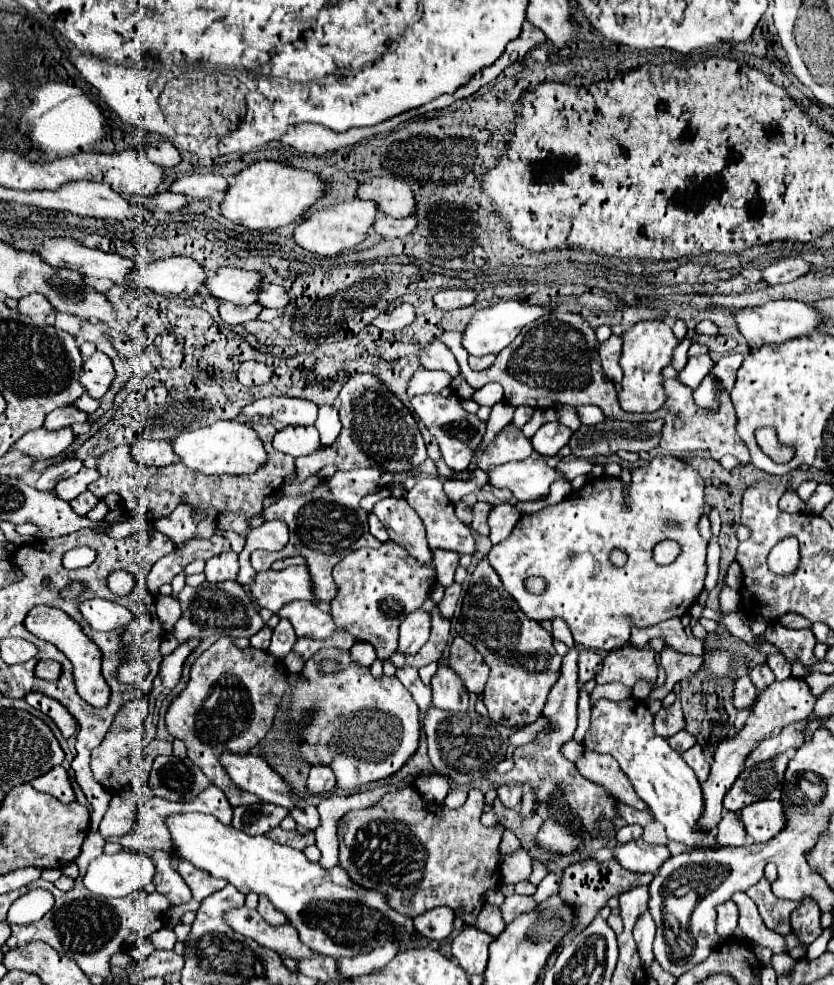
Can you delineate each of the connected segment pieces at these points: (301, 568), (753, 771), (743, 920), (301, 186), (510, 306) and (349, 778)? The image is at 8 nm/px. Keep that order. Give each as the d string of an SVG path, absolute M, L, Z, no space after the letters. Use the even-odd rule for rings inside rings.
M292 565L282 571L262 571L256 575L250 591L252 599L272 613L282 609L282 605L290 601L316 601L314 585L310 581L310 571L306 569L306 565Z
M778 755L742 771L726 793L724 807L728 811L740 811L742 807L762 799L780 799L786 765L788 755Z
M734 893L732 901L738 905L740 911L740 919L738 919L738 927L742 929L744 937L760 947L768 947L772 953L786 953L786 941L782 935L778 935L776 931L766 929L758 907L754 905L754 901L750 901L744 893Z
M258 161L236 175L220 211L226 219L248 229L278 229L298 221L306 209L322 199L324 189L326 181L318 173L296 169L278 161Z
M502 301L498 305L486 307L472 317L472 319L476 319L476 323L468 323L468 327L462 335L464 337L462 345L466 347L466 351L470 355L476 355L476 357L482 357L482 355L488 355L488 353L500 353L504 347L508 347L514 341L514 337L522 331L524 325L542 317L542 309L544 309L544 315L546 315L546 313L554 311L556 307L538 307L538 305L536 307L524 307L518 301Z
M324 649L316 653L316 657L312 657L304 665L304 669L300 671L300 677L302 679L294 685L294 701L292 701L292 715L290 715L290 721L298 723L298 731L306 739L306 745L302 745L300 749L300 757L310 761L312 765L330 763L330 767L336 773L336 787L352 791L370 781L384 779L396 773L418 749L420 711L410 691L396 677L374 679L368 667L358 667L356 663L352 663L348 651L338 651L338 649ZM324 659L338 661L340 669L336 675L318 673L318 661L324 661ZM304 713L310 713L312 717L302 721Z

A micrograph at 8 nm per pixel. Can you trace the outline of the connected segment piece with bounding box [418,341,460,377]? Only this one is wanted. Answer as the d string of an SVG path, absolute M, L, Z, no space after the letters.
M432 341L428 349L418 353L418 359L426 369L442 369L452 377L460 375L460 367L454 353L450 353L450 349L446 349L446 345L442 345L440 341Z

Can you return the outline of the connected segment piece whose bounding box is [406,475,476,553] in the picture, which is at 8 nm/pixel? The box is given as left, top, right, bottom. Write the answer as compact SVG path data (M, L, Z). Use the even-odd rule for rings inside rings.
M418 475L416 485L408 491L406 501L424 523L430 549L448 549L448 551L456 551L456 553L474 553L476 551L476 539L474 539L470 527L464 525L456 517L454 505L450 503L450 499L442 491L442 481L426 477L426 475Z

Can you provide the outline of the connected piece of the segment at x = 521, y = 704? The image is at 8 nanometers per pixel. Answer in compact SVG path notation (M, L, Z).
M486 559L472 573L456 631L482 653L492 669L482 699L490 719L502 725L534 723L546 705L552 685L558 681L560 655L552 647L552 635L518 609L518 603L510 599L510 593L506 593L498 573Z

